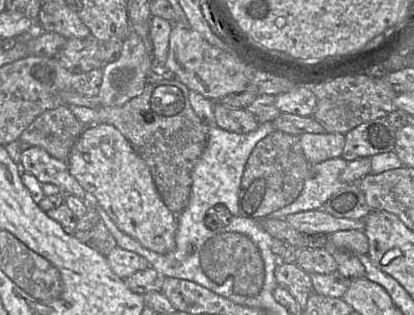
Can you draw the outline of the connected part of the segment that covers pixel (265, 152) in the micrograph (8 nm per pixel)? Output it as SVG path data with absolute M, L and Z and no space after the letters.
M274 130L256 144L246 163L239 192L240 215L264 219L294 202L303 189L308 168L300 136Z

